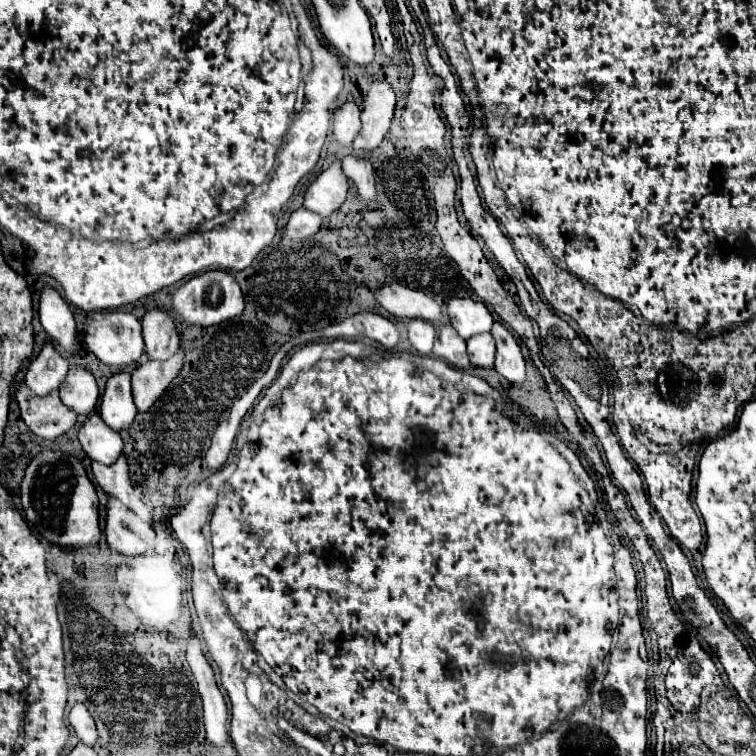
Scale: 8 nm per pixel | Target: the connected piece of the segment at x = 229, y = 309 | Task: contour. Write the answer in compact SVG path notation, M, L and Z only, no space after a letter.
M207 270L191 280L187 280L175 294L173 294L173 308L177 314L189 322L189 324L201 324L201 326L213 326L225 320L233 320L239 316L245 308L243 294L239 284L229 272L217 272L217 270Z

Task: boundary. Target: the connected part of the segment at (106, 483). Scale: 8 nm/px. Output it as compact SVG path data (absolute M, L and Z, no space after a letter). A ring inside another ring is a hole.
M121 454L117 458L115 464L111 466L105 466L101 462L93 462L91 464L93 468L93 474L99 482L99 486L113 498L121 500L125 506L129 506L131 510L135 512L141 512L141 508L137 506L137 496L133 492L133 486L131 486L131 478L129 478L129 466L127 466L127 460L125 456Z

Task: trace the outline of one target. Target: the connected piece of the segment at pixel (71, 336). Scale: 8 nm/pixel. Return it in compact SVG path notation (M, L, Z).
M45 286L41 290L41 300L39 300L39 318L43 328L47 330L49 338L69 356L75 358L75 318L67 306L67 302L59 296L57 290Z

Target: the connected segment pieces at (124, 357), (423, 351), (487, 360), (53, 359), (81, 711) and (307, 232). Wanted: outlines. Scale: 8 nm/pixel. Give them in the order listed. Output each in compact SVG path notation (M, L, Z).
M120 310L99 311L89 313L83 334L87 350L91 350L101 362L111 366L129 366L135 364L143 354L143 336L141 336L141 322L131 313Z
M411 320L409 322L409 342L413 344L413 348L421 356L431 354L435 336L437 336L437 330L433 324L425 324L425 320Z
M485 332L481 336L471 336L467 340L467 354L469 354L469 360L473 366L493 368L493 360L495 360L493 336L489 332Z
M43 344L39 356L27 366L25 382L35 394L45 396L61 386L67 372L69 360L53 344Z
M75 704L75 706L71 708L71 712L69 712L69 722L71 722L73 730L77 732L77 736L79 736L85 744L89 744L89 746L95 744L95 740L97 740L95 722L93 722L91 714L87 712L87 708L85 708L83 704Z
M301 206L291 214L285 230L291 238L307 238L307 236L313 236L321 228L321 224L323 224L321 216Z

